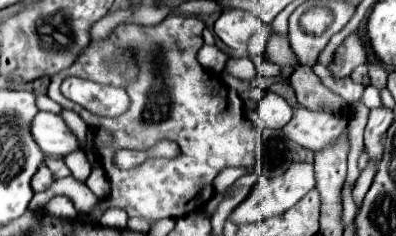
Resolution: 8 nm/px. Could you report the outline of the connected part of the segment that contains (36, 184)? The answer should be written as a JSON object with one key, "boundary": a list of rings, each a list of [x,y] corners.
{"boundary":[[[42,165],[42,167],[38,169],[38,173],[34,175],[34,179],[32,179],[32,189],[34,189],[34,193],[46,191],[52,183],[54,183],[54,177],[50,175],[50,169],[48,169],[46,165]]]}

